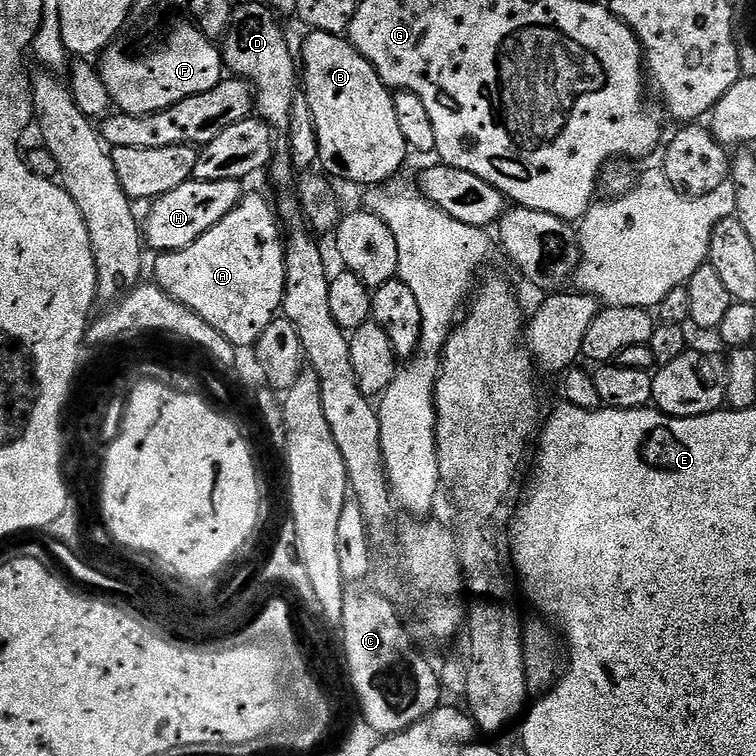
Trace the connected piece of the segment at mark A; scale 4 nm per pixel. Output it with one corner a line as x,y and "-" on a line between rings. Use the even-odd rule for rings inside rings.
245,195
240,204
222,222
215,224
206,234
196,239
195,244
186,246
177,252
162,252
155,257
155,283
170,298
182,302
198,318
206,318
218,334
222,334
229,342
240,350
248,350
257,344
272,321
277,319
284,303
284,287
286,286
286,262
284,261
284,237
282,225
277,212
264,196

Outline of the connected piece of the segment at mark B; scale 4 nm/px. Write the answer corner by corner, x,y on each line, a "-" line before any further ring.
313,30
307,34
304,60
302,56
302,94
310,102
310,114
314,114
320,151
319,167
324,167
323,171
329,177
337,176
352,184
386,183
403,166
404,159
410,156
408,143
406,138
402,138
402,130
398,126
398,114
394,114
393,93
351,40
343,35

